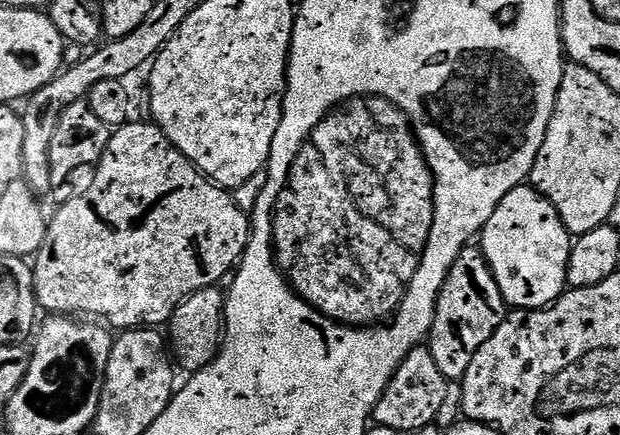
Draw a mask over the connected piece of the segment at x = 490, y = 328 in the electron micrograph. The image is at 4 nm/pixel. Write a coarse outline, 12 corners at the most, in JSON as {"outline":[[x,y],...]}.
{"outline":[[464,248],[429,337],[448,382],[505,318],[482,251]]}

